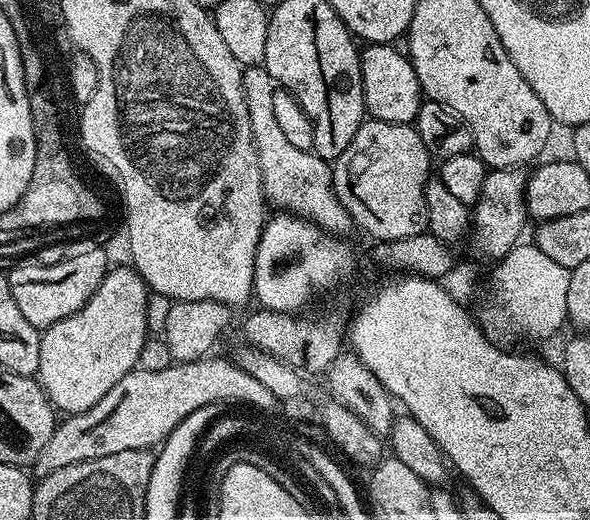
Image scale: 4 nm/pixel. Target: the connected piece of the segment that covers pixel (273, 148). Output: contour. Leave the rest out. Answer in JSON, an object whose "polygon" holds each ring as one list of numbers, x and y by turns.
{"polygon":[[265,65,243,69,242,87,244,100,248,104,248,120,252,120,252,136,256,144,256,152,260,160,262,173,262,192,267,203,279,211,307,219,335,236,346,236,352,230,350,214,340,204,334,191,334,175,332,166,325,158,315,154,313,149,296,148,284,136,279,122,275,119,272,108,272,96,276,89,274,78]]}

